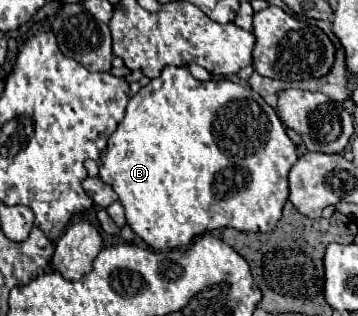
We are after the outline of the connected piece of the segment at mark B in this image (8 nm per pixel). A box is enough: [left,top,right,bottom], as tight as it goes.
[99,66,297,250]

